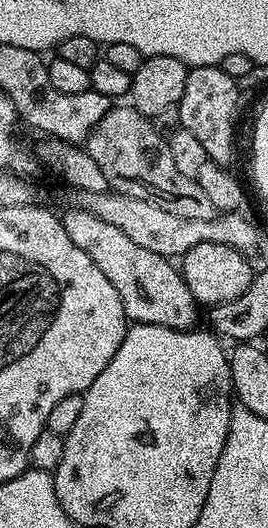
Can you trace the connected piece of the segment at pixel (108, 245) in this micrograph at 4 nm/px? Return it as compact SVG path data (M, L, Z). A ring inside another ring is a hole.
M73 207L72 212L63 213L66 234L74 241L74 246L86 250L94 261L94 266L110 278L114 290L118 290L118 298L122 298L124 315L132 324L161 324L167 328L177 328L179 332L195 329L198 305L194 294L190 294L190 286L186 286L181 269L176 268L171 259L162 254L154 254L150 250L142 250L138 242L126 238L118 226L110 226L110 222L102 222L85 208Z

